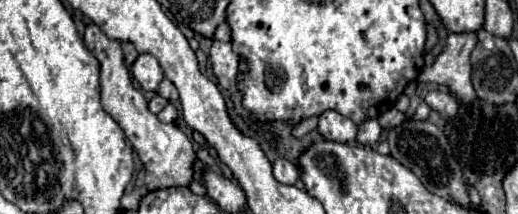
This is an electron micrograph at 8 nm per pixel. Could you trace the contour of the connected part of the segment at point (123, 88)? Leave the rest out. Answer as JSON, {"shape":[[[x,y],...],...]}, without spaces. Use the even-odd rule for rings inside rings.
{"shape":[[[88,25],[84,33],[84,45],[100,61],[100,71],[102,71],[100,79],[104,83],[104,89],[102,89],[104,111],[112,115],[114,121],[124,129],[128,141],[138,153],[138,159],[142,161],[146,169],[146,175],[144,175],[146,187],[150,191],[164,189],[164,187],[188,187],[192,183],[194,159],[196,159],[192,141],[174,123],[162,123],[158,121],[154,113],[148,111],[148,103],[144,95],[132,85],[130,73],[124,65],[122,47],[118,41],[108,39],[96,25]]]}

